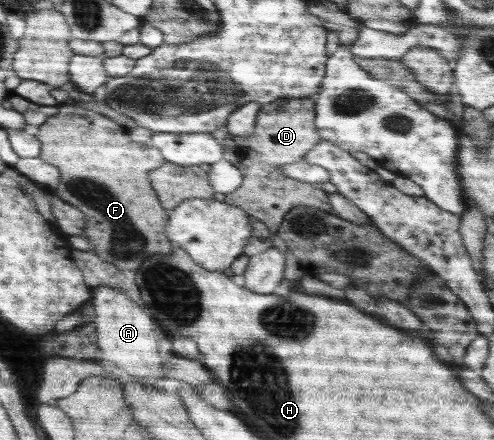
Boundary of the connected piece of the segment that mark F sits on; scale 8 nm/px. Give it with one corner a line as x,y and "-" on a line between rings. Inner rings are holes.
60,105
60,115
56,113
48,117
46,123
38,127
36,137
40,139
42,147
40,159
54,165
60,172
60,181
51,191
85,215
83,236
95,245
93,250
98,257
130,275
146,258
154,254
166,255
172,249
172,245
164,235
169,211
160,205
157,193
148,178
150,171
162,167
166,162
157,147
130,141
129,130
94,111
74,105

